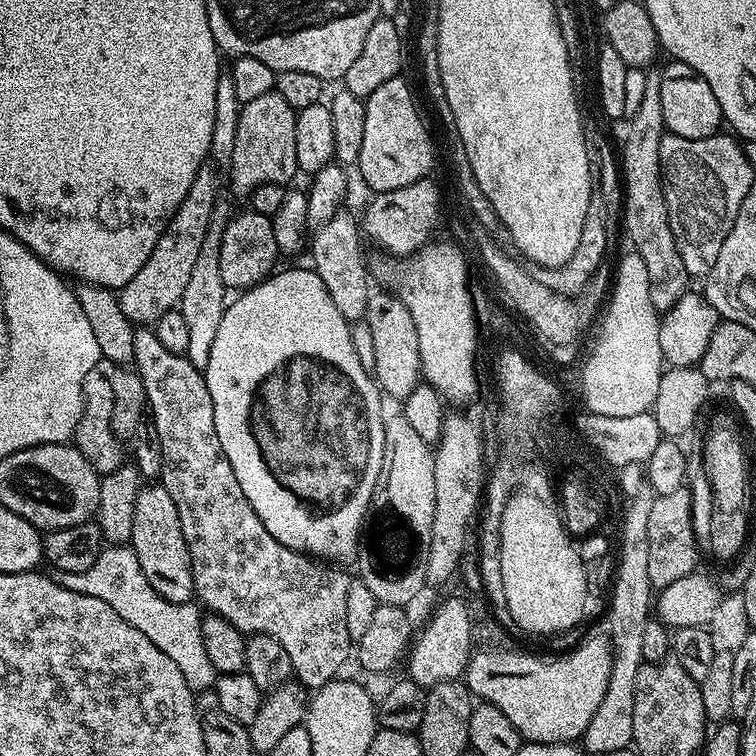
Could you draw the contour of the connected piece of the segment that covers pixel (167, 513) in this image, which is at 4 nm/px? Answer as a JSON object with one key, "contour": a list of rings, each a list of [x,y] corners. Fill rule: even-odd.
{"contour":[[[141,487],[134,502],[134,534],[130,547],[137,555],[146,580],[162,598],[174,604],[187,604],[193,599],[196,587],[186,538],[182,534],[182,522],[178,522],[174,498],[170,498],[164,487]]]}

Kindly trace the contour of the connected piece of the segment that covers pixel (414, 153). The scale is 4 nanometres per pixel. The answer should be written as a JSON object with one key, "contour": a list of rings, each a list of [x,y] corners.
{"contour":[[[403,75],[390,78],[390,82],[382,82],[374,94],[364,100],[366,110],[366,131],[362,138],[362,154],[358,171],[366,183],[372,187],[373,193],[386,190],[398,190],[398,186],[410,186],[410,182],[418,182],[429,175],[432,168],[432,140],[428,137],[428,128],[416,109],[416,100],[412,97],[412,88],[404,81]]]}

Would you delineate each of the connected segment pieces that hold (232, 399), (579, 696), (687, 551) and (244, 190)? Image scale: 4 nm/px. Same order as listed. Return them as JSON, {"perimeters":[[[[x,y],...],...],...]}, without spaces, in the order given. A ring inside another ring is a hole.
{"perimeters":[[[[311,267],[288,268],[285,272],[275,274],[255,284],[253,288],[241,291],[236,301],[225,307],[222,326],[218,326],[218,335],[214,338],[214,346],[210,346],[210,362],[202,370],[204,381],[210,390],[210,398],[214,402],[214,426],[218,434],[218,442],[230,462],[234,466],[234,478],[238,478],[238,486],[242,486],[242,494],[254,506],[258,518],[262,518],[262,526],[282,542],[282,546],[303,552],[312,558],[331,562],[336,566],[347,565],[355,561],[358,549],[362,544],[362,525],[369,515],[368,503],[373,503],[378,492],[380,471],[384,465],[384,426],[386,411],[380,405],[382,393],[371,372],[362,370],[362,362],[358,362],[358,353],[354,350],[352,330],[348,320],[343,318],[330,293],[323,285],[322,279]]],[[[604,634],[588,636],[577,648],[572,648],[565,656],[556,656],[553,660],[516,651],[473,651],[468,660],[468,669],[462,677],[468,691],[477,701],[498,706],[498,710],[502,710],[502,714],[510,718],[514,730],[518,730],[521,741],[530,744],[570,744],[579,741],[606,693],[607,682],[610,681],[612,643],[609,637]]],[[[687,486],[653,499],[646,534],[650,537],[647,573],[650,574],[653,589],[671,586],[673,582],[678,582],[678,578],[686,578],[697,571],[698,545],[695,540],[694,522],[691,520],[691,490]]],[[[275,90],[262,94],[262,98],[254,98],[254,102],[246,102],[240,109],[238,118],[238,135],[234,137],[234,154],[230,171],[232,171],[232,188],[238,195],[247,197],[258,186],[266,182],[287,185],[292,175],[297,175],[296,151],[294,150],[294,126],[297,109],[282,98]]]]}

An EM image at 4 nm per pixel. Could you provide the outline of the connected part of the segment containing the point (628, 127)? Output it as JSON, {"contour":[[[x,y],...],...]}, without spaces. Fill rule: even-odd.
{"contour":[[[652,71],[646,75],[646,90],[642,90],[642,102],[638,102],[638,110],[615,125],[614,144],[618,149],[618,168],[622,173],[622,232],[624,236],[628,235],[632,243],[629,245],[646,265],[646,274],[650,278],[650,302],[657,314],[663,314],[670,311],[689,291],[690,277],[686,266],[682,266],[682,254],[678,254],[674,232],[670,230],[668,221],[664,182],[660,175],[660,143],[666,135],[666,129],[662,118],[660,73]]]}

